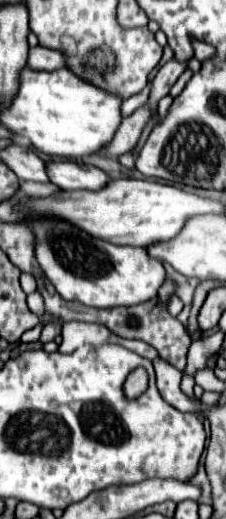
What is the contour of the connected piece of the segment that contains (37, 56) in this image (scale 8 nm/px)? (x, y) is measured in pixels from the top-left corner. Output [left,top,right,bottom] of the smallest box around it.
[28,45,66,71]

